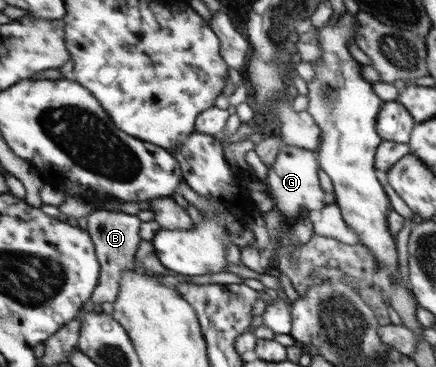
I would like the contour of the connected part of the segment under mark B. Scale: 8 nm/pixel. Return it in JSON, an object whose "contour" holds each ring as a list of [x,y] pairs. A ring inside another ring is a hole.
{"contour":[[[95,209],[88,219],[87,229],[91,233],[95,256],[99,263],[96,287],[90,301],[84,307],[86,310],[92,310],[92,303],[112,303],[118,293],[121,275],[128,270],[137,270],[133,259],[138,242],[141,240],[138,236],[138,225],[141,221],[136,215],[104,209]]]}

